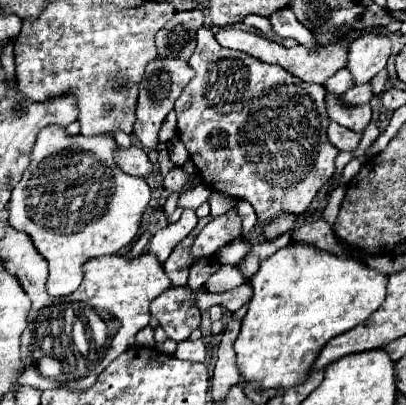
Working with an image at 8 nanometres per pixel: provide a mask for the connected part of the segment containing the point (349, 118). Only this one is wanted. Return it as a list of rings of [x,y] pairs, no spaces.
[[[333,93],[325,95],[325,103],[327,103],[329,119],[343,125],[343,127],[353,129],[353,131],[363,131],[371,121],[371,107],[369,105],[341,107],[341,103],[337,103],[337,95],[333,95]]]

